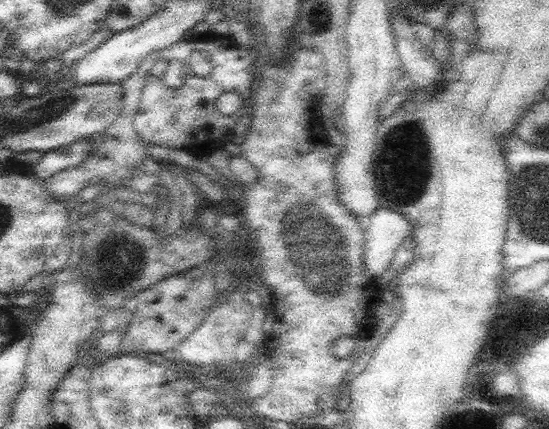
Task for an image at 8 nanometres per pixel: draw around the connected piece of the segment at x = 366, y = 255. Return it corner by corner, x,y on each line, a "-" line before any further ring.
377,208
369,218
371,224
363,244
363,268
377,282
387,282
393,254
405,238
413,236
413,224
409,224
403,212
393,212
389,208

